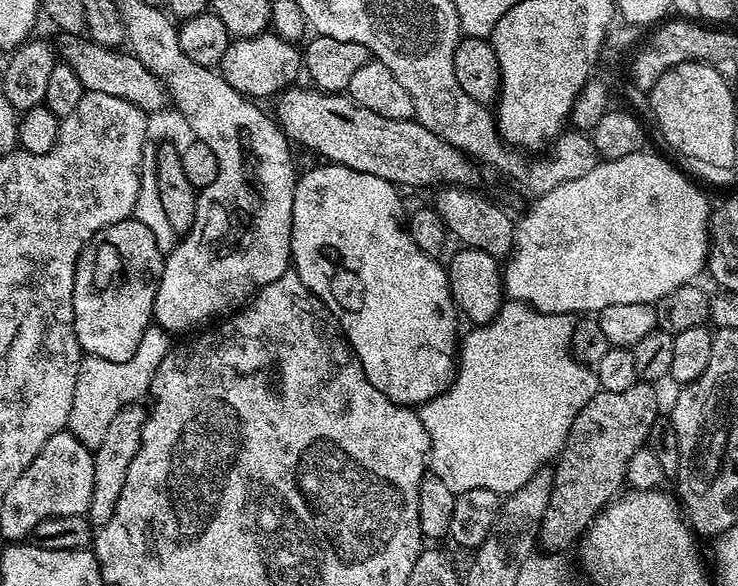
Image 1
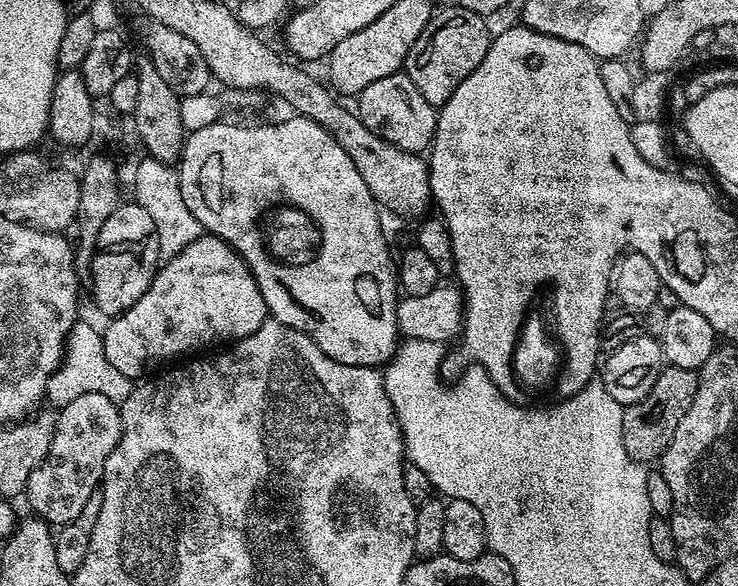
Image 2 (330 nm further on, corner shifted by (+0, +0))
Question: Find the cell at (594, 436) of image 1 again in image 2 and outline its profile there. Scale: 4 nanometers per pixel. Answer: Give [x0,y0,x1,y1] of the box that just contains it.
[622,367,697,465]

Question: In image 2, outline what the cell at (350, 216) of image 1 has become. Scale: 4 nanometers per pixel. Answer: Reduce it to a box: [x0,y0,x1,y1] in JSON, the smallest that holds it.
[178,115,402,369]

